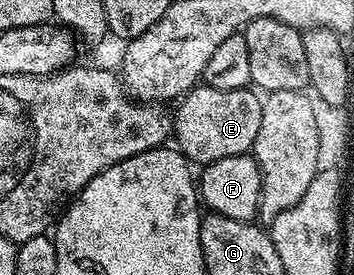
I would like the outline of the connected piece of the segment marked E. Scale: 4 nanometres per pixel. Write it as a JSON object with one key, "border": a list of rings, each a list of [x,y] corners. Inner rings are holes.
{"border":[[[199,84],[187,92],[174,111],[172,131],[176,147],[193,164],[206,166],[229,156],[248,153],[261,128],[262,97],[251,88],[215,89]]]}

